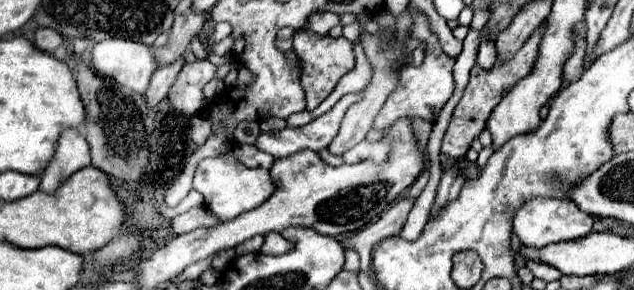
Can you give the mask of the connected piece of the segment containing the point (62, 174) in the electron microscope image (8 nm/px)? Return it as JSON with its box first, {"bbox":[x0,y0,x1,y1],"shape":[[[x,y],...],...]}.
{"bbox":[39,129,91,193],"shape":[[[79,129],[63,131],[57,153],[41,177],[39,191],[43,193],[57,191],[75,171],[87,165],[91,165],[91,157],[85,135]]]}

